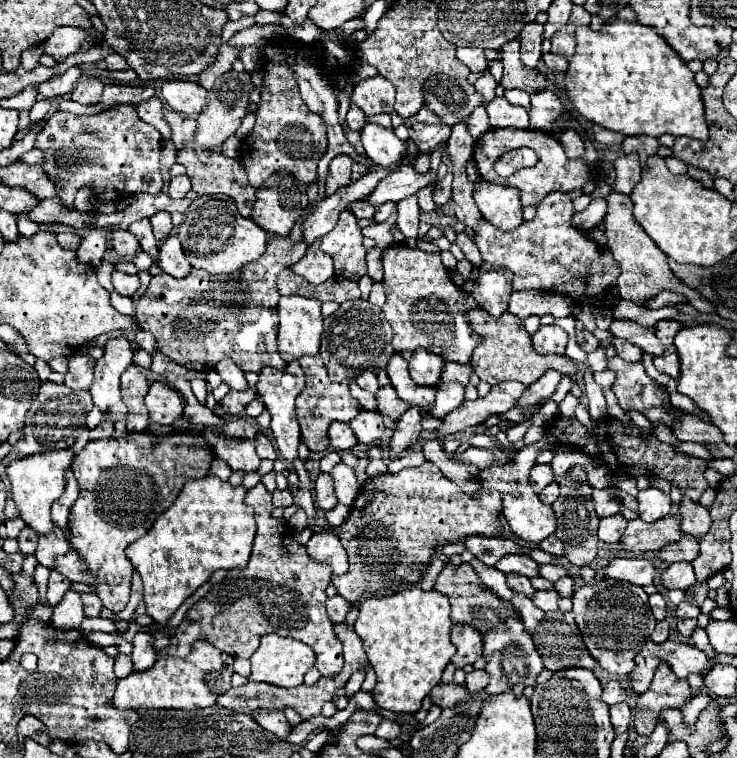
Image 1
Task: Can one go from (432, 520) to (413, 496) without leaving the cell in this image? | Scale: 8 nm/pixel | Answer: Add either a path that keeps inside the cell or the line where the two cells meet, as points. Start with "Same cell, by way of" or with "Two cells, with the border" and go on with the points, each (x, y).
Same cell, by way of (420, 510)

